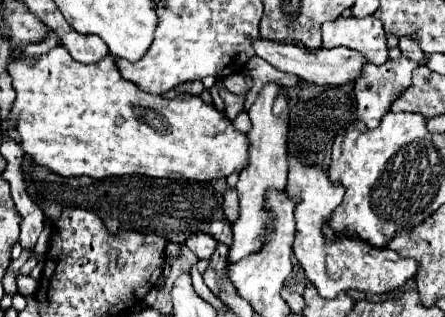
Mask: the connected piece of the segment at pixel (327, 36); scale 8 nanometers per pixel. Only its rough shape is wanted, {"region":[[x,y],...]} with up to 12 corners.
{"region":[[376,16],[338,18],[322,26],[322,46],[358,50],[368,62],[388,60]]}

